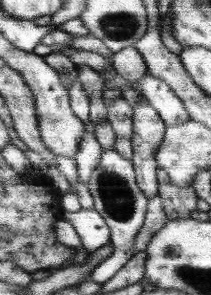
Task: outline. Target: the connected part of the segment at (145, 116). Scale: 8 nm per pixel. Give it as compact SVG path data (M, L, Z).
M141 94L140 99L132 106L133 156L130 160L134 167L136 182L148 200L158 196L158 173L156 152L164 139L166 124L149 101Z

